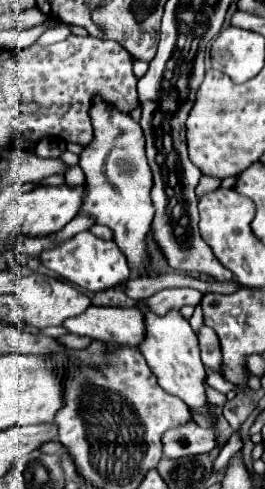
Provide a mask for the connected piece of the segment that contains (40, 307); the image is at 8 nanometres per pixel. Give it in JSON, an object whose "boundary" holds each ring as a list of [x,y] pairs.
{"boundary":[[[30,275],[30,277],[22,277],[18,281],[18,291],[16,297],[22,305],[24,311],[24,321],[36,329],[44,329],[50,325],[62,325],[64,319],[68,317],[76,317],[80,313],[84,313],[92,301],[88,295],[84,295],[82,291],[78,291],[74,285],[60,281],[56,277],[48,277],[48,275]]]}

